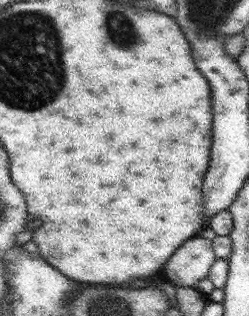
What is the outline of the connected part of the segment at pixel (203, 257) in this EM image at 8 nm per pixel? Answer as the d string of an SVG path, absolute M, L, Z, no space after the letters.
M194 237L178 249L165 266L168 281L177 288L198 287L204 278L210 278L212 267L218 259L214 240Z

